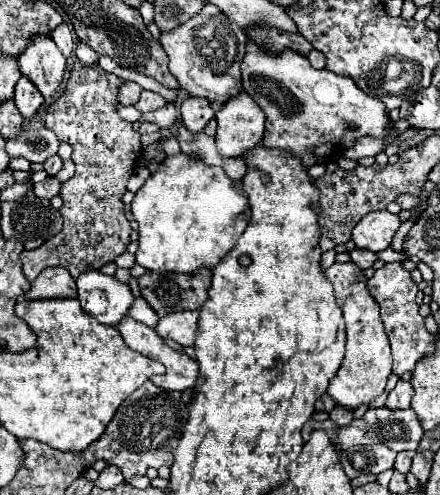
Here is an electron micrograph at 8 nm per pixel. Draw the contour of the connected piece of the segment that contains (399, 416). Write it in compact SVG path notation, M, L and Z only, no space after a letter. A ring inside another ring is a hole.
M369 408L361 418L353 418L351 424L347 426L337 426L331 420L325 420L321 424L321 428L327 432L329 440L333 442L333 446L337 450L347 450L351 446L375 446L375 444L383 444L395 452L403 452L403 450L417 450L421 436L423 436L423 428L419 424L419 420L415 418L415 412L411 408L407 410L393 410L389 412L389 416L383 416L379 420L375 420L375 410Z

